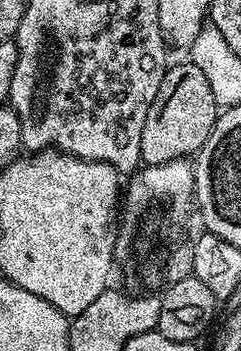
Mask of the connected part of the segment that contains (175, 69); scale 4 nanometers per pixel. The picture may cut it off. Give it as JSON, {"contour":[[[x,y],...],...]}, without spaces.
{"contour":[[[191,62],[171,63],[164,74],[164,82],[160,82],[160,90],[156,90],[156,98],[152,98],[152,106],[148,106],[148,118],[144,118],[144,130],[140,133],[142,164],[163,164],[193,157],[204,142],[208,142],[219,111],[203,71]]]}

